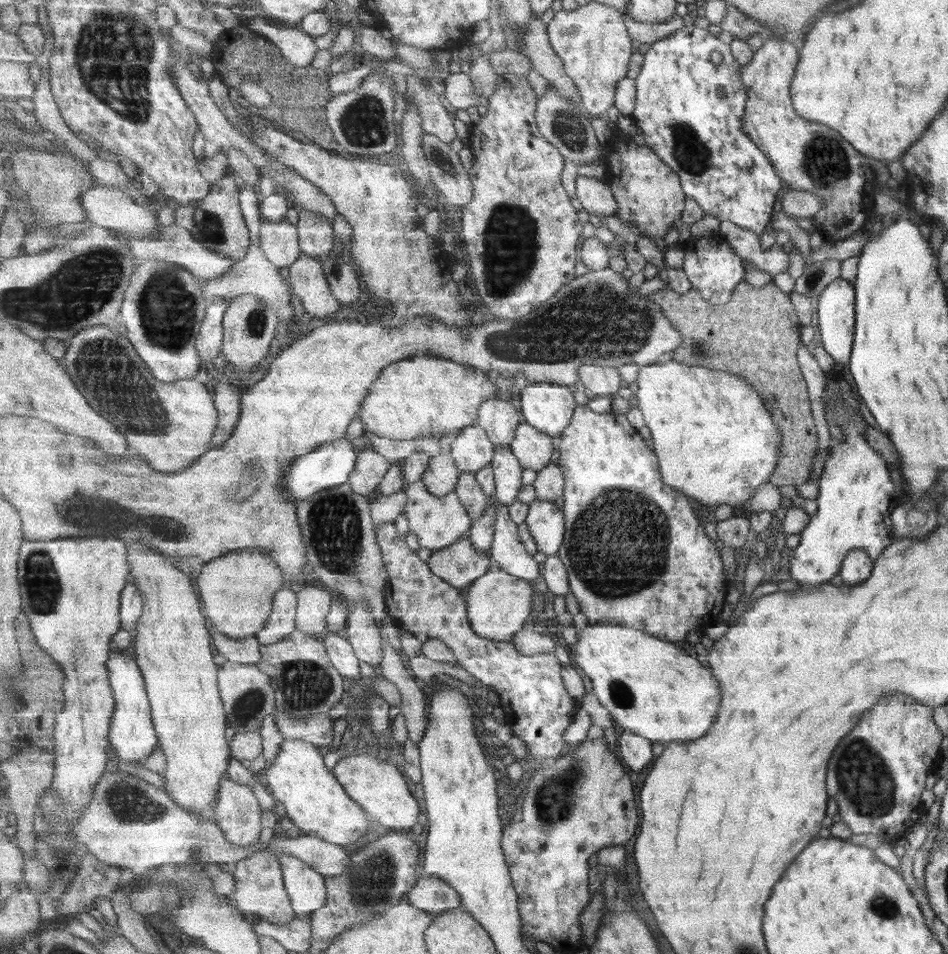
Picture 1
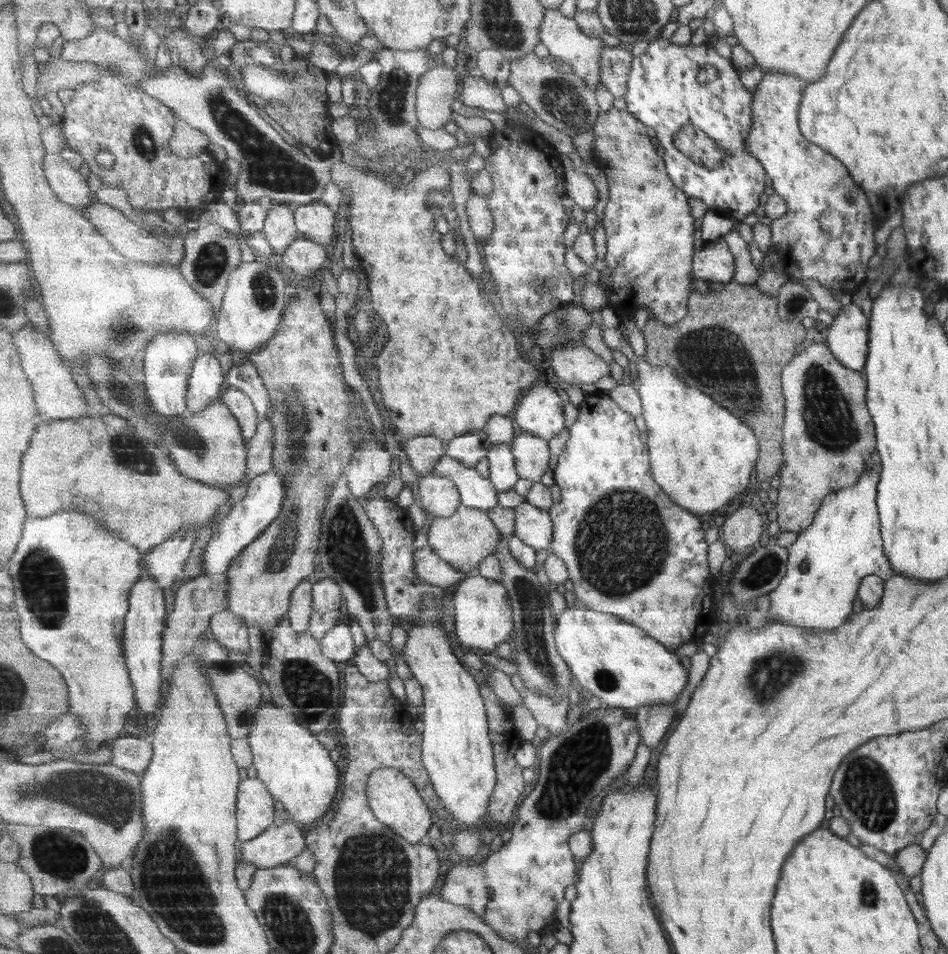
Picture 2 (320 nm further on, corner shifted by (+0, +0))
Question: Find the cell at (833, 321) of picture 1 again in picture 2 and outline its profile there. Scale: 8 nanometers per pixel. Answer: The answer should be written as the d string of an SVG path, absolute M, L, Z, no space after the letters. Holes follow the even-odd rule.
M852 302L842 305L827 328L826 345L831 354L852 371L864 370L868 320Z

